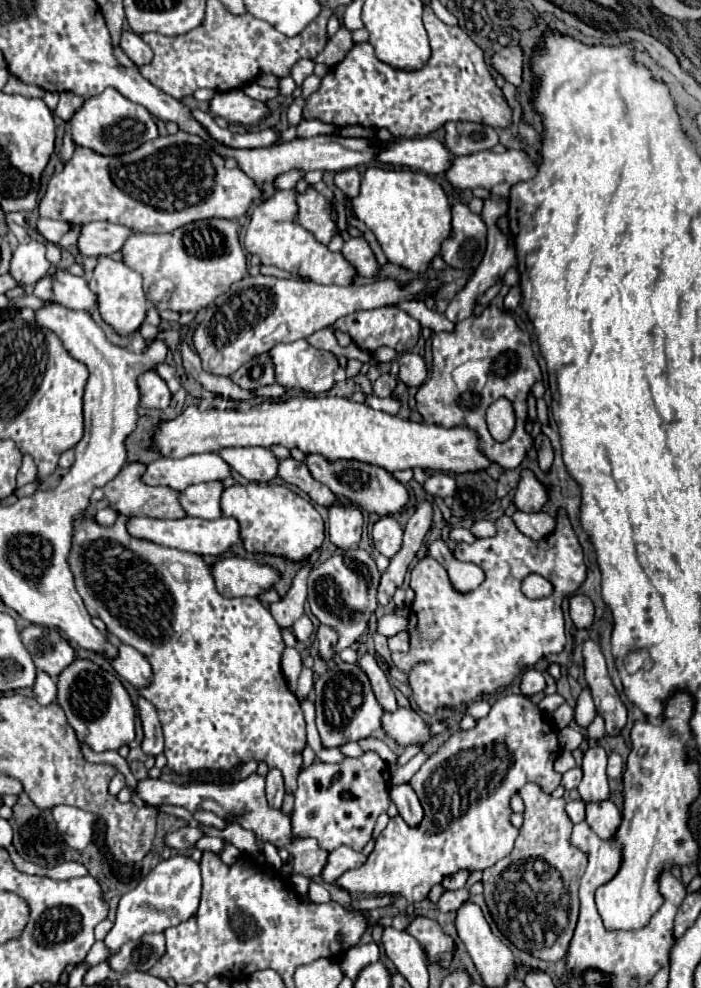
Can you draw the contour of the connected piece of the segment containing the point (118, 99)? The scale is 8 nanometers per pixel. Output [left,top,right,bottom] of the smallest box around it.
[69,87,159,157]

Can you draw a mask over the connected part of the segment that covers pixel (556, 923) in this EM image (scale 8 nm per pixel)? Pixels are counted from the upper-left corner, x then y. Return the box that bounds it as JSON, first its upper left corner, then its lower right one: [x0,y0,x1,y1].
[483,783,585,961]

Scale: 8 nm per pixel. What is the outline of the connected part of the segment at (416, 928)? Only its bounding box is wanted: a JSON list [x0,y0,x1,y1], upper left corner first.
[407,917,453,967]

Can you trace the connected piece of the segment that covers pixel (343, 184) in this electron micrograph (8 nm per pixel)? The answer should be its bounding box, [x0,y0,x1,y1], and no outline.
[335,169,361,199]

